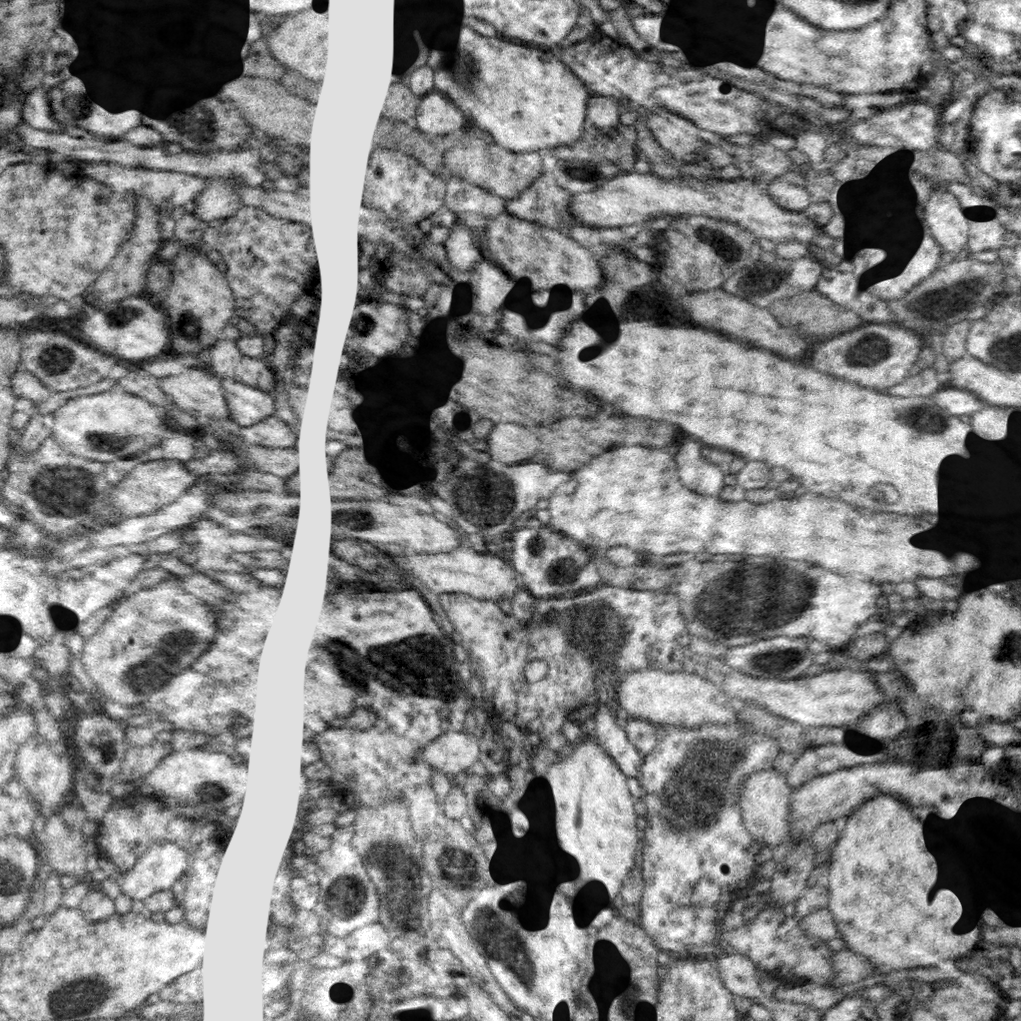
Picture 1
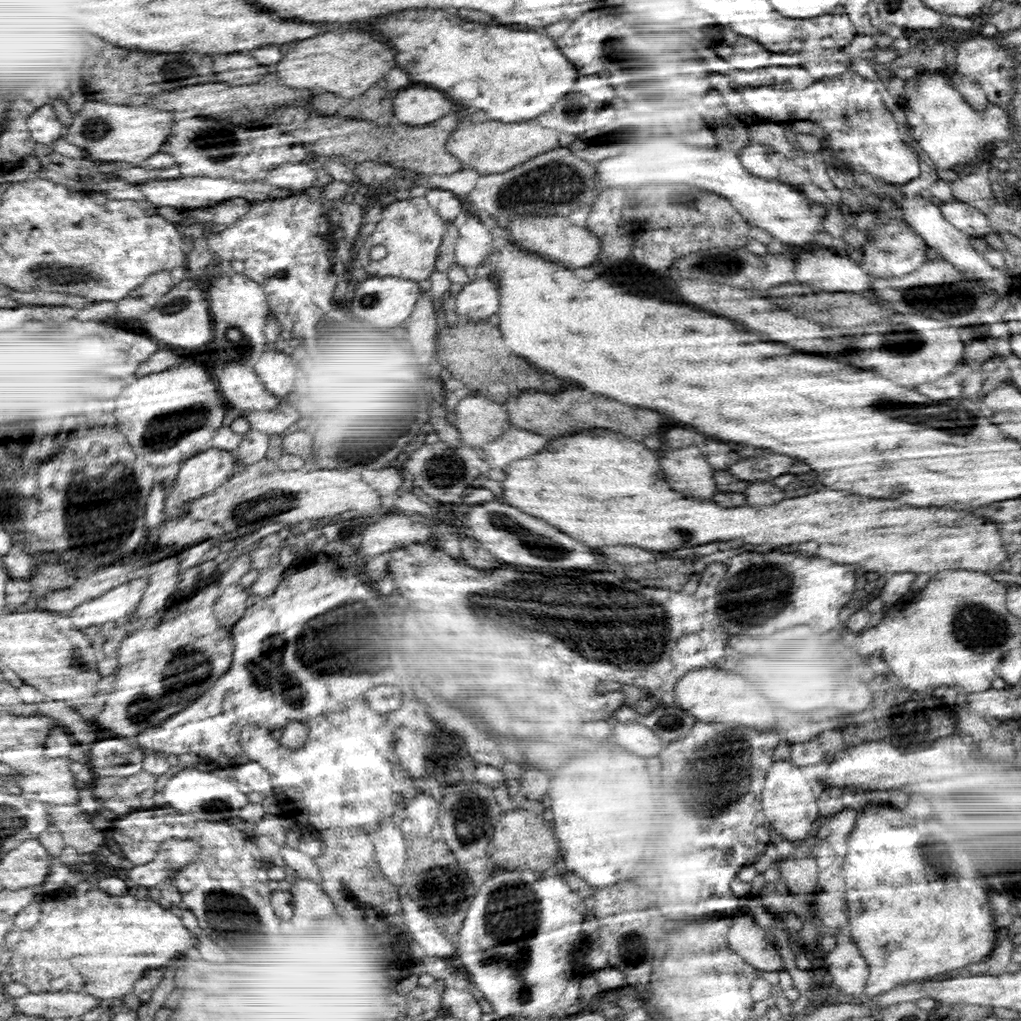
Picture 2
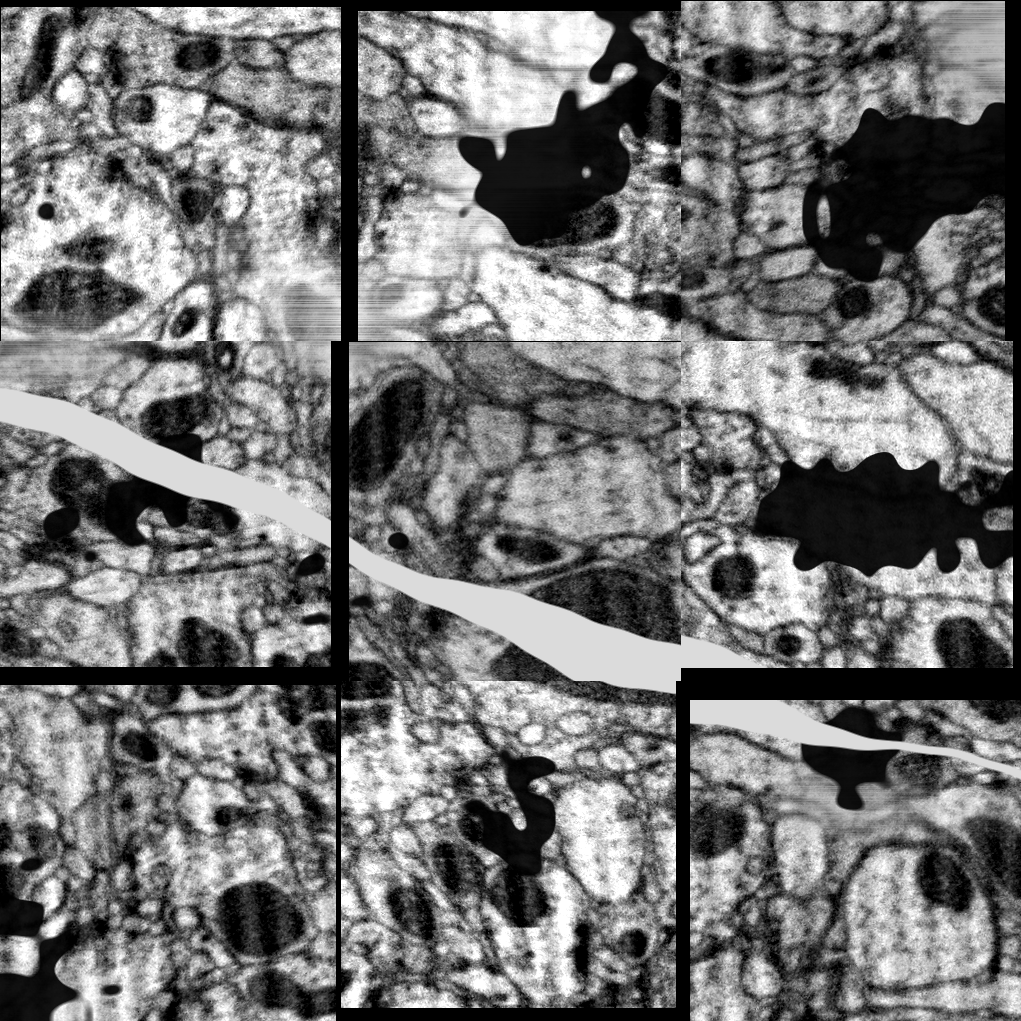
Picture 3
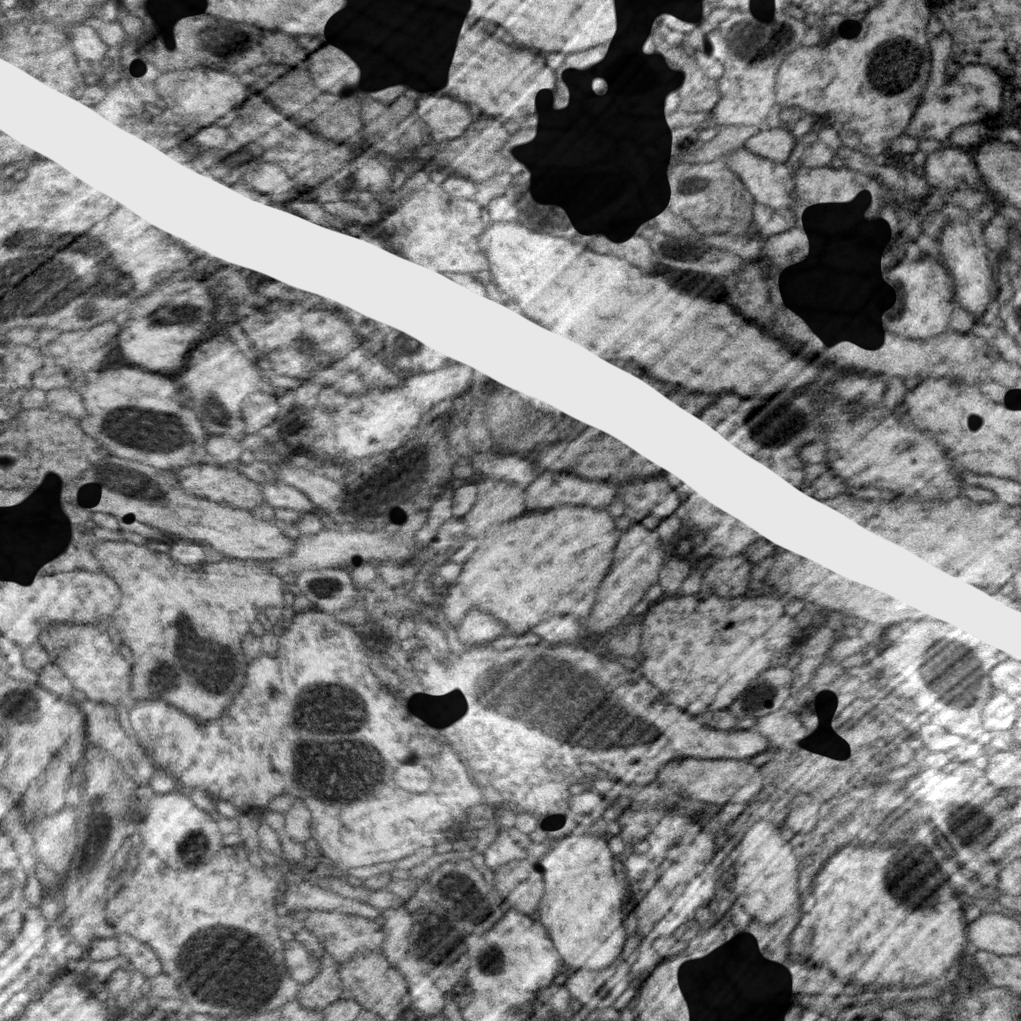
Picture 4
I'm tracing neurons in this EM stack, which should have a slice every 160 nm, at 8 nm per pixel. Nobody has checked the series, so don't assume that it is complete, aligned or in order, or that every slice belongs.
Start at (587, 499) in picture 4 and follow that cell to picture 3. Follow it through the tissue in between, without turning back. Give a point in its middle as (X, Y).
(547, 439)

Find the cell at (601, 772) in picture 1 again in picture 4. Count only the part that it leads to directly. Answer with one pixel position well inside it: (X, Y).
(582, 910)

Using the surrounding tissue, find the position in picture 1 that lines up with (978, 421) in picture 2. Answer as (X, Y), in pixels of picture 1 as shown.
(939, 423)

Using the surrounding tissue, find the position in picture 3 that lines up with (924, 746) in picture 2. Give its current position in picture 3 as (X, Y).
(937, 785)

